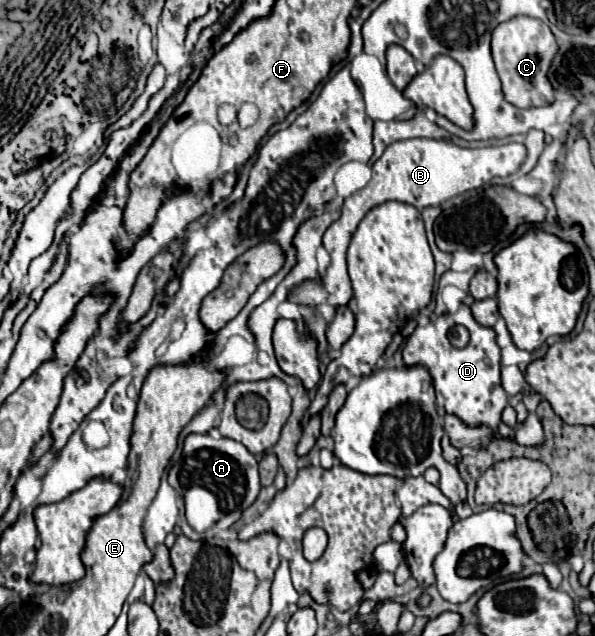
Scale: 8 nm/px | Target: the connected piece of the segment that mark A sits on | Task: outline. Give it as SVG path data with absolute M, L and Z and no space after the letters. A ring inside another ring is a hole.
M190 434L184 440L184 454L182 460L176 462L170 472L168 472L168 482L180 492L184 494L184 490L188 490L190 486L202 486L206 490L210 490L220 506L222 518L204 534L198 534L196 530L190 528L190 524L186 522L184 514L180 516L180 526L182 532L192 538L192 540L204 540L206 536L216 536L220 530L226 530L230 526L234 526L242 512L252 506L252 502L258 498L260 494L260 478L258 478L258 462L256 458L246 450L244 444L230 440L230 438L220 438L214 440L210 434Z

